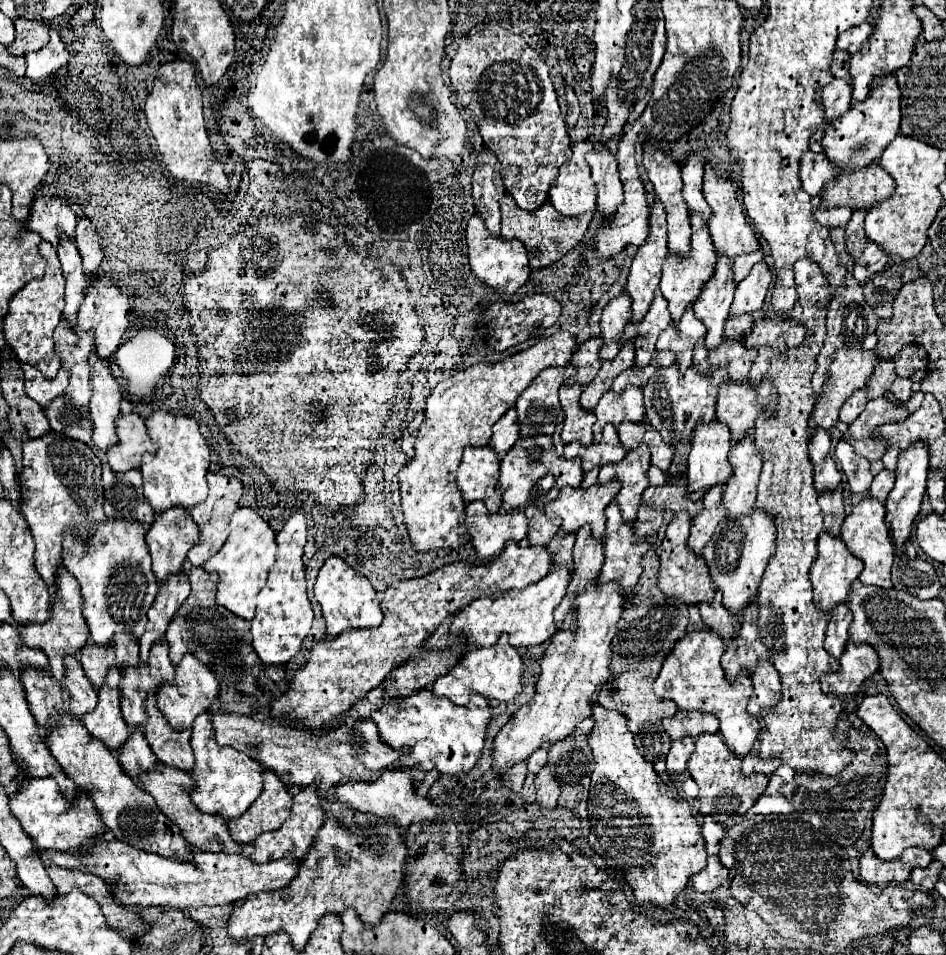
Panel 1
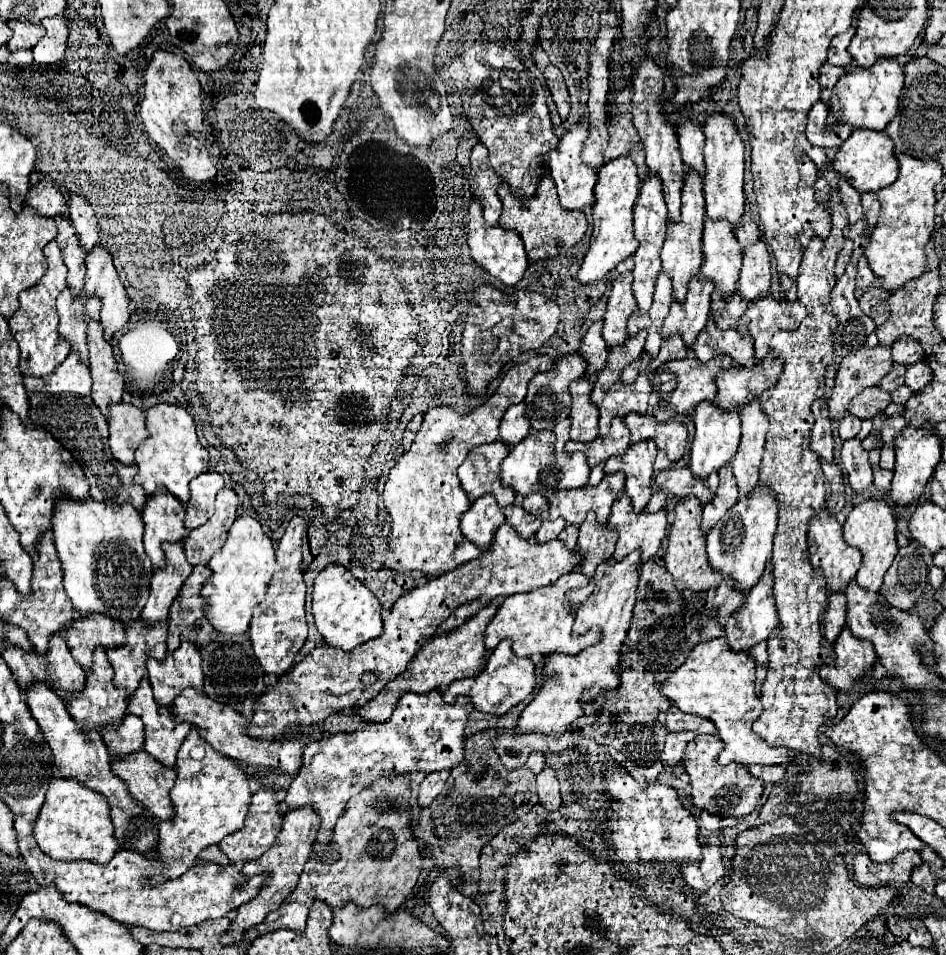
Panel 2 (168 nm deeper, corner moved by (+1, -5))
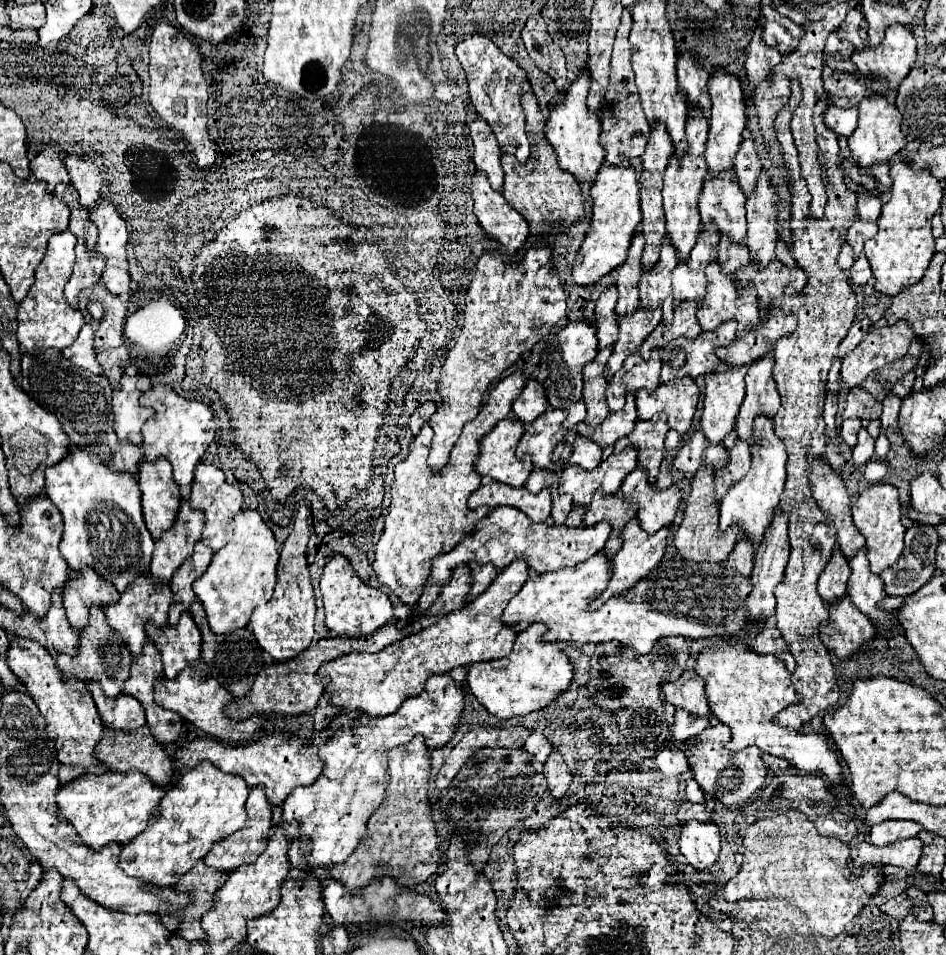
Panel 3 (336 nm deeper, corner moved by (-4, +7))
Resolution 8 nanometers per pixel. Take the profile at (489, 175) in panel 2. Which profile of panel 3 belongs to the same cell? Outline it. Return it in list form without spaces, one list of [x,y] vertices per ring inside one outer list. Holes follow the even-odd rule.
[[[477,119],[475,123],[471,123],[471,137],[475,147],[473,161],[477,169],[487,173],[487,179],[495,191],[501,191],[503,189],[503,169],[499,165],[501,149],[491,127],[483,119]]]

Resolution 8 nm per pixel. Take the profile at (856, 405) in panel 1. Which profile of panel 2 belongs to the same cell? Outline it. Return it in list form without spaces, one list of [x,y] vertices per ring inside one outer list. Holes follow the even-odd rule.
[[[844,417],[842,421],[840,421],[840,425],[838,425],[838,435],[840,435],[840,439],[842,441],[848,441],[848,439],[852,439],[852,437],[856,437],[858,435],[858,431],[860,431],[860,419],[856,419],[856,417]]]

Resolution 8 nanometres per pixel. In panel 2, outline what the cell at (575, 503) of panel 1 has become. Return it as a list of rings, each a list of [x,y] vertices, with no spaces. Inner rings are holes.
[[[608,473],[596,485],[584,485],[578,489],[562,489],[550,497],[550,519],[566,519],[570,525],[580,525],[588,511],[596,511],[598,521],[606,523],[610,507],[624,489],[624,473]]]

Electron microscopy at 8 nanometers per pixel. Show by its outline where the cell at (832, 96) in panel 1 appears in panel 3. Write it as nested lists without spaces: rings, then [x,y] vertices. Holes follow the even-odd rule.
[[[829,105],[829,109],[825,109],[823,117],[825,117],[825,125],[829,129],[833,129],[837,135],[849,137],[857,127],[857,107],[843,109],[837,105]]]

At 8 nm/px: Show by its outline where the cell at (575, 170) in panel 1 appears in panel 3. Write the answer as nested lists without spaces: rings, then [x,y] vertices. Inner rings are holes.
[[[587,71],[579,75],[579,79],[567,89],[565,99],[551,109],[549,121],[545,125],[545,137],[547,141],[555,147],[559,155],[559,165],[561,169],[567,169],[575,179],[583,181],[595,181],[597,169],[603,165],[605,151],[599,143],[599,133],[601,133],[601,119],[599,115],[591,115],[585,101],[587,101],[587,91],[589,91],[589,75]]]

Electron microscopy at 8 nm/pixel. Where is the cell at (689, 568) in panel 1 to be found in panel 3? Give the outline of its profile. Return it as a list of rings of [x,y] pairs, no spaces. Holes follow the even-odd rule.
[[[701,467],[693,481],[691,481],[691,493],[685,503],[683,511],[683,523],[679,525],[675,533],[675,547],[679,555],[687,561],[707,561],[707,563],[721,563],[729,557],[735,543],[739,541],[737,525],[733,525],[729,531],[719,533],[719,503],[713,497],[713,471],[709,467]]]

